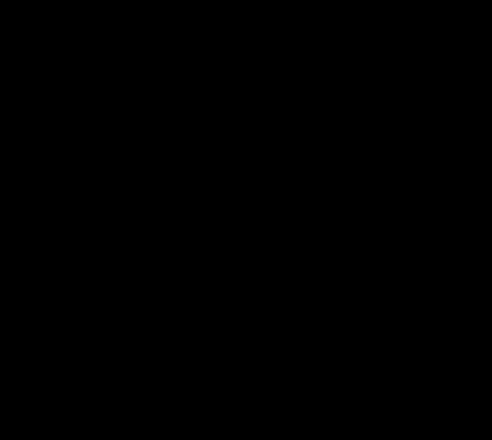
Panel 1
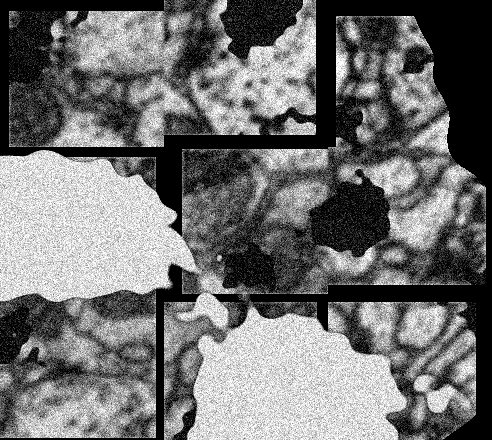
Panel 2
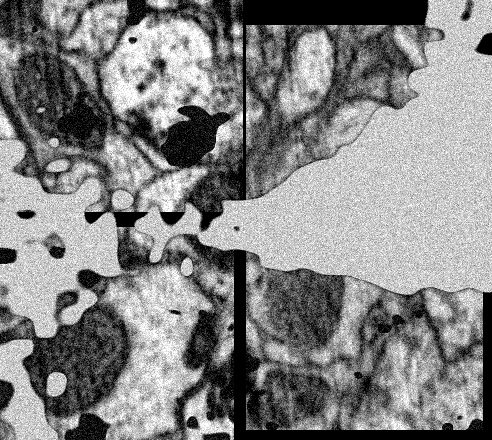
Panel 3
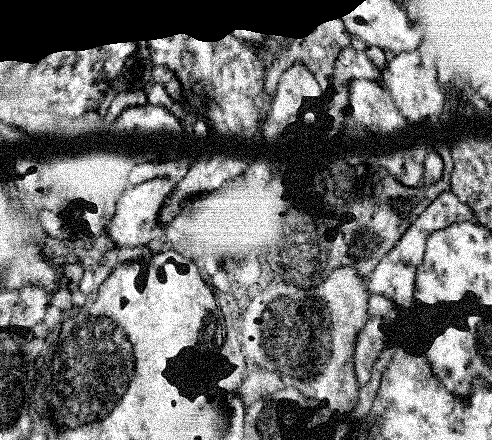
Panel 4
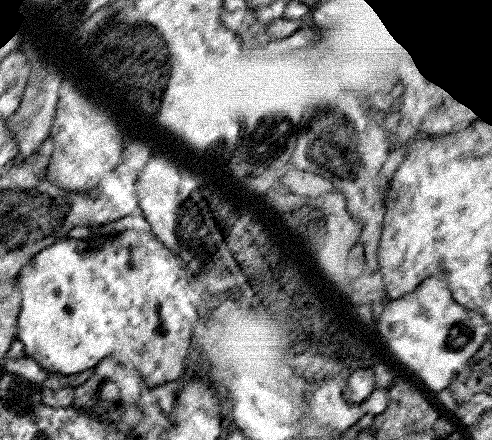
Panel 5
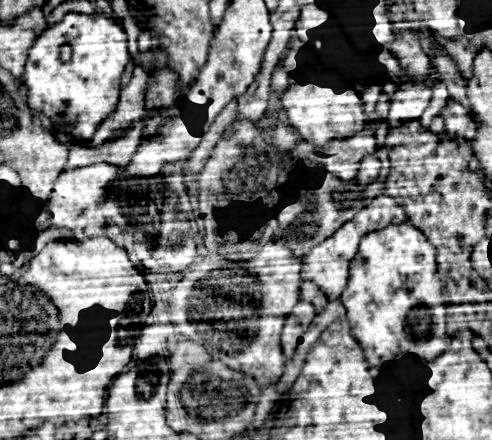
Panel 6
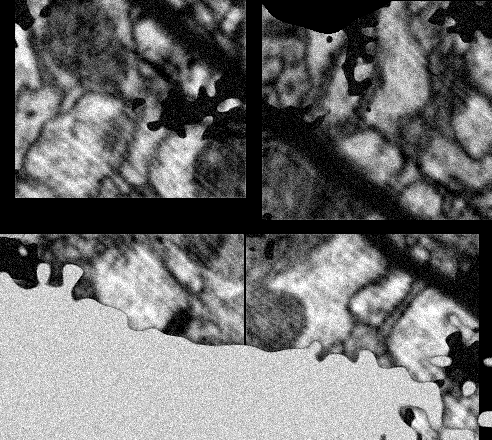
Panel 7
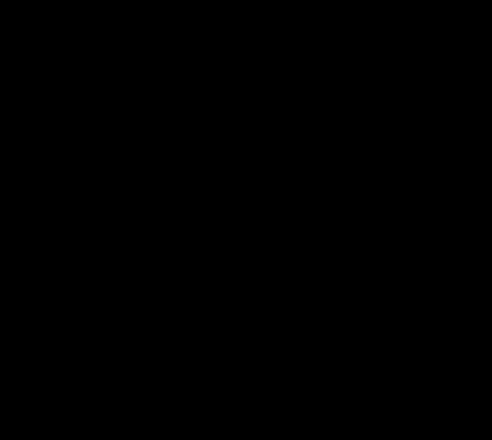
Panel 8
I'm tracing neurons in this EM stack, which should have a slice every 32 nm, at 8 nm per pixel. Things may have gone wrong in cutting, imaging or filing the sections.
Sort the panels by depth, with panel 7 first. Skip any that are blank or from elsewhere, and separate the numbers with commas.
7, 2, 5, 3, 6, 4

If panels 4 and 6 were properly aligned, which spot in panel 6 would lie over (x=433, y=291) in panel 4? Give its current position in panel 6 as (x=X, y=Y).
(x=363, y=282)

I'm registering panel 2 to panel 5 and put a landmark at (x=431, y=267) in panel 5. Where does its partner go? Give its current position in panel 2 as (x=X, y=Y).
(x=132, y=427)

